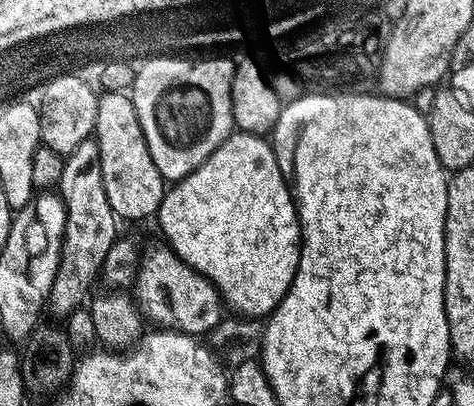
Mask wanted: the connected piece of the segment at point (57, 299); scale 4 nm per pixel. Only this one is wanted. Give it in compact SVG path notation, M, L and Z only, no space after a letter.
M93 136L80 147L65 154L63 175L56 184L57 192L66 203L65 235L62 238L61 261L53 280L48 307L58 315L66 315L85 304L90 283L101 272L102 263L118 238L118 218L104 192L104 174L100 172L100 147Z

